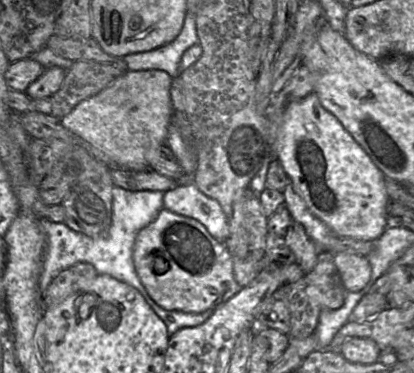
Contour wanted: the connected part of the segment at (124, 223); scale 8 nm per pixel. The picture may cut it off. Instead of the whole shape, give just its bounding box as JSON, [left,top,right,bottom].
[39,186,214,336]

